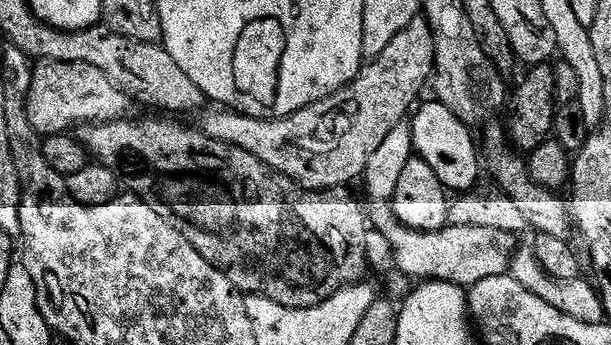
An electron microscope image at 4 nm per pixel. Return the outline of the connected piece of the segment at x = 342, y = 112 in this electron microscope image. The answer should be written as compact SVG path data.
M417 18L410 22L410 26L406 26L406 30L402 30L402 34L398 34L398 38L394 38L394 42L386 46L386 50L382 50L382 54L371 57L346 87L339 88L334 94L294 114L278 116L274 120L259 120L231 110L205 111L202 130L218 142L233 144L254 154L254 158L258 158L263 164L290 178L309 192L340 190L348 186L344 184L350 183L351 180L359 181L363 177L370 157L374 155L374 150L378 150L378 146L382 146L386 134L390 134L390 130L409 119L417 103L416 95L431 81L435 66L434 34L427 20Z

